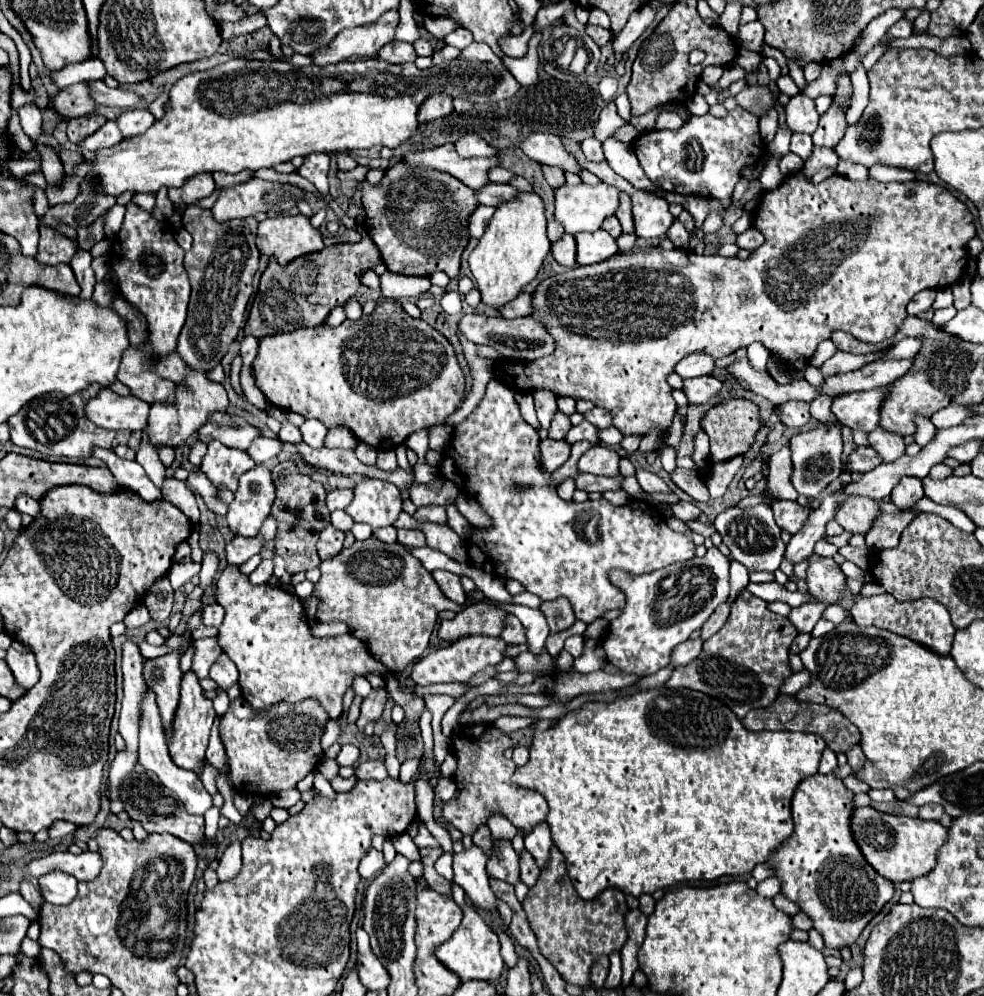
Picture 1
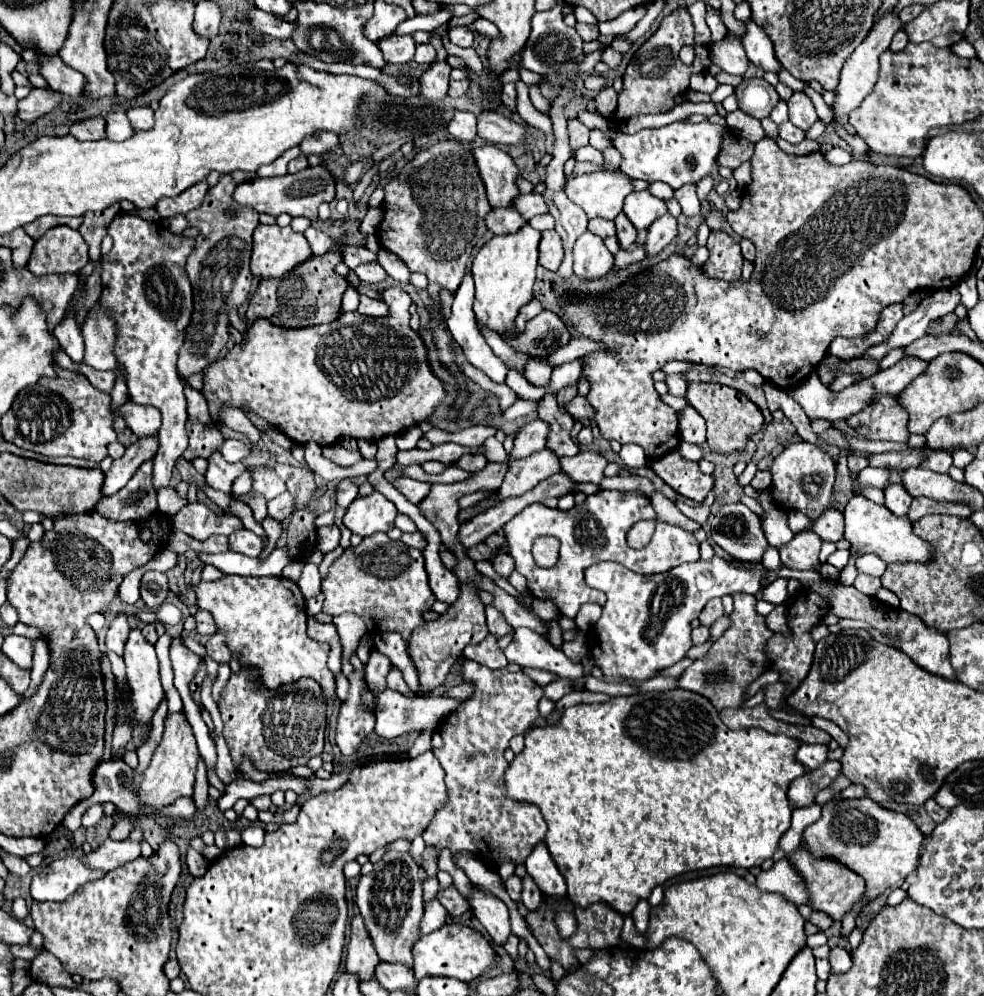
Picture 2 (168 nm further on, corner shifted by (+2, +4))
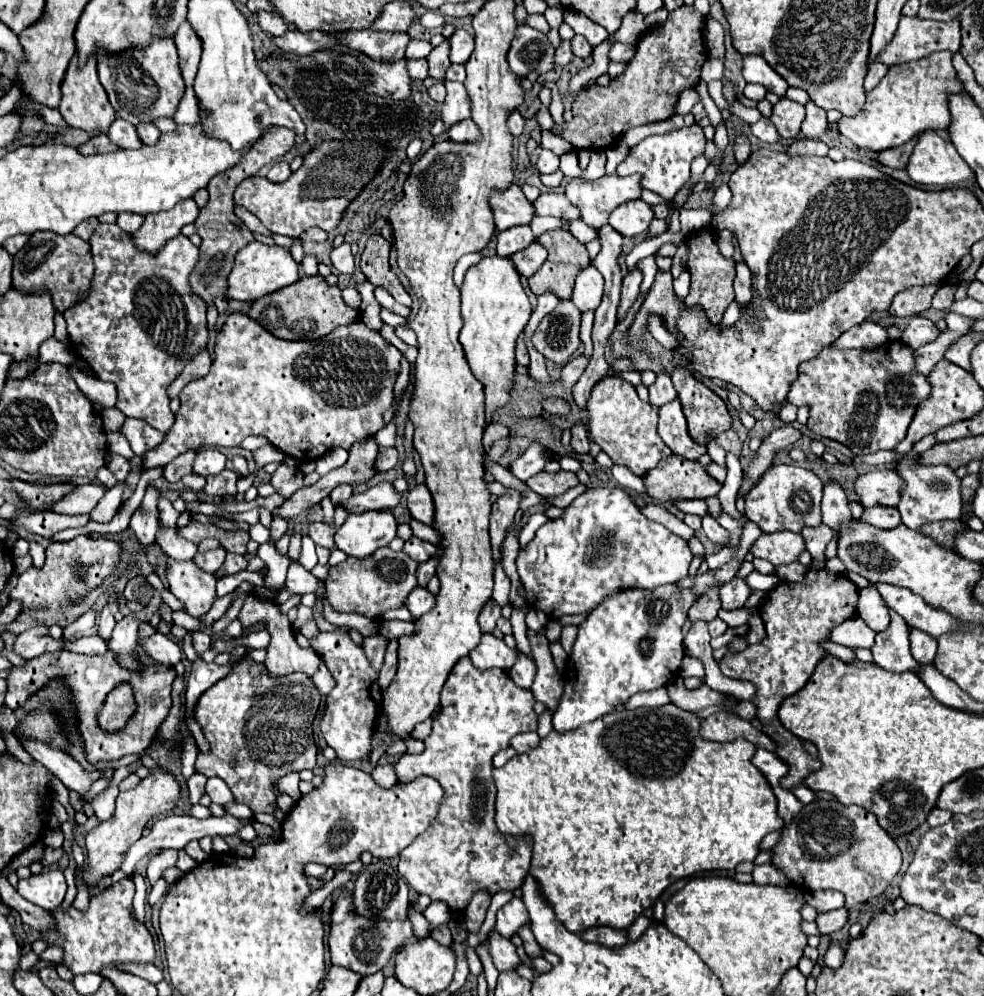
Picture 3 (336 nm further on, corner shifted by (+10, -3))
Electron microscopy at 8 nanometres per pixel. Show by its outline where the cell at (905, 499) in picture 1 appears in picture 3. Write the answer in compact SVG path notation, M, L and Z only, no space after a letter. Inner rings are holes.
M872 506L872 508L866 508L862 520L876 528L888 530L900 524L900 514L896 514L896 508L890 508L890 506Z

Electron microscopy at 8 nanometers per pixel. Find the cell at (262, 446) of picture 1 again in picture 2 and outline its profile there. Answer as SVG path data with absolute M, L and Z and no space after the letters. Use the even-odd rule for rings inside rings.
M226 439L226 441L220 445L218 451L220 451L222 457L224 457L226 461L230 461L230 463L242 461L246 455L250 455L250 447L244 445L242 441L236 441L236 439Z

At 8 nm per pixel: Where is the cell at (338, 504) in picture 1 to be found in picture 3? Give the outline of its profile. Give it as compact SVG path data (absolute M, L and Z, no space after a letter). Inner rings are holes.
M350 484L336 486L336 488L332 490L332 494L330 494L330 498L332 498L332 502L334 502L334 504L340 504L340 502L348 500L350 496L352 496L352 486L350 486Z

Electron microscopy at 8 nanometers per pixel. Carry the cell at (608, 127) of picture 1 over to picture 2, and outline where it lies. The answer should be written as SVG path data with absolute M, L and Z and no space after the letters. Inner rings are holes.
M592 129L592 131L590 131L590 145L596 147L598 151L604 151L606 147L612 145L612 141L610 141L606 135L602 135L598 129Z

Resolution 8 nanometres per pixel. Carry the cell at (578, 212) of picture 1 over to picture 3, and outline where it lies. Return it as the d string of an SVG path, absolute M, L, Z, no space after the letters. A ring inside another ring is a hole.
M612 174L598 180L572 178L564 194L580 210L580 218L598 230L606 226L614 208L640 198L640 190L640 176L620 178L618 174Z

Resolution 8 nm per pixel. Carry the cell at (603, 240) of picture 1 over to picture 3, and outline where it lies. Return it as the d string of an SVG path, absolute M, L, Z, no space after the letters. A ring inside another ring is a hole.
M590 264L584 270L580 270L580 274L576 276L576 284L570 300L576 304L580 312L596 310L602 298L602 286L604 286L602 274L594 264Z

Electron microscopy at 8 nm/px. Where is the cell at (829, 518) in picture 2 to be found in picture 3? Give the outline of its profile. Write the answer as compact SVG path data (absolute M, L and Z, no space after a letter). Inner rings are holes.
M820 524L820 526L804 526L802 530L802 536L806 540L806 550L812 554L814 558L814 564L812 568L814 570L820 570L826 566L826 556L824 556L824 550L828 546L828 542L834 538L834 530L826 524Z

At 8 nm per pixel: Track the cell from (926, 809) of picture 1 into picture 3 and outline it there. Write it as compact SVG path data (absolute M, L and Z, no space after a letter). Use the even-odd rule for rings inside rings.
M932 808L932 812L928 814L926 822L928 822L928 824L934 828L934 826L940 826L940 824L946 824L950 818L952 818L952 814L950 814L950 812L940 810L940 808Z

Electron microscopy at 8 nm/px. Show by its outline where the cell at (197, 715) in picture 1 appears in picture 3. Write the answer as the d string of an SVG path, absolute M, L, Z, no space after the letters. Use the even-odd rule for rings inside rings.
M154 766L150 768L150 774L136 784L134 790L120 792L116 798L116 814L108 822L100 822L94 830L86 834L86 850L88 858L82 866L82 876L86 884L96 884L102 876L112 874L114 870L120 868L122 854L142 836L142 830L146 822L152 818L172 812L180 800L180 784L176 776L164 768L164 766Z

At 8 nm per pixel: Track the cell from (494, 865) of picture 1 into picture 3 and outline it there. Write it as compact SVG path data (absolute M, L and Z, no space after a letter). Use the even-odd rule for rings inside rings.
M512 898L508 904L504 904L498 910L498 918L496 918L496 930L504 936L510 938L512 934L516 934L516 930L520 926L528 924L528 912L526 906L520 898Z

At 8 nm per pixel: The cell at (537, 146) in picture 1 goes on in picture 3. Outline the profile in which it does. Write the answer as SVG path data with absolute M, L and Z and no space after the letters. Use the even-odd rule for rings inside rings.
M468 118L468 120L462 120L456 126L452 126L448 136L450 136L452 142L478 142L480 140L480 130L472 122L472 118Z

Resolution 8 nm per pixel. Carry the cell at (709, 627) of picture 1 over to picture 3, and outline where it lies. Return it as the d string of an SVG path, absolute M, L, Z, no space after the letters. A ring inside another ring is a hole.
M712 588L706 594L702 594L700 600L690 608L688 620L690 622L698 622L698 620L710 622L718 616L718 610L720 610L720 598L718 598L718 592Z

